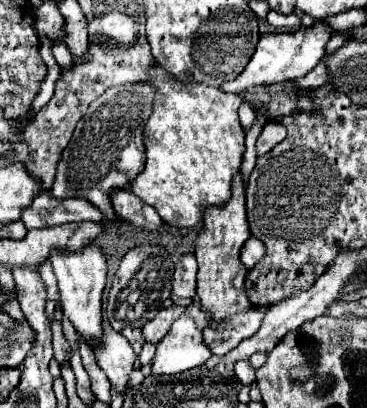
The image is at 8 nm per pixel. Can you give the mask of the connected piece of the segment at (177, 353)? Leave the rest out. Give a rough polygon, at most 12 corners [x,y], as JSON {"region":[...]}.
{"region":[[180,316],[156,344],[152,374],[202,366],[212,352],[194,320]]}

